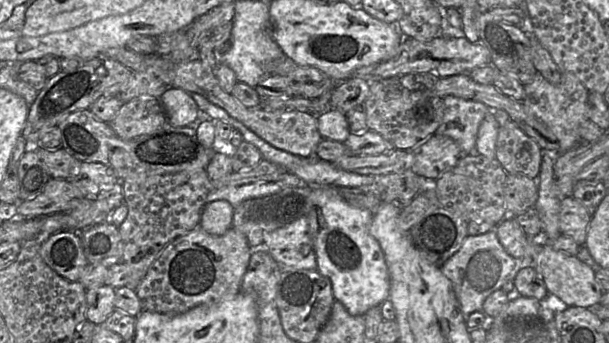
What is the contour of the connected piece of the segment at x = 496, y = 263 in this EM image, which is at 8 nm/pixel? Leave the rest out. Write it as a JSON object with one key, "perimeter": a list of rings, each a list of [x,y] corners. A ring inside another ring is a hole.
{"perimeter":[[[494,229],[484,234],[468,235],[461,248],[440,268],[451,281],[461,311],[466,318],[475,311],[482,311],[485,299],[500,289],[507,278],[515,278],[520,270],[520,262],[505,251]]]}

